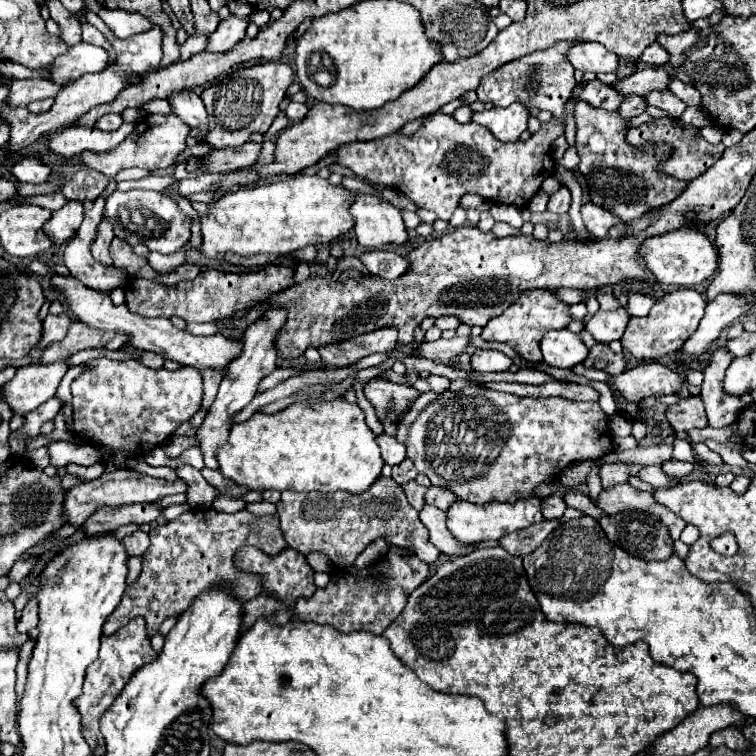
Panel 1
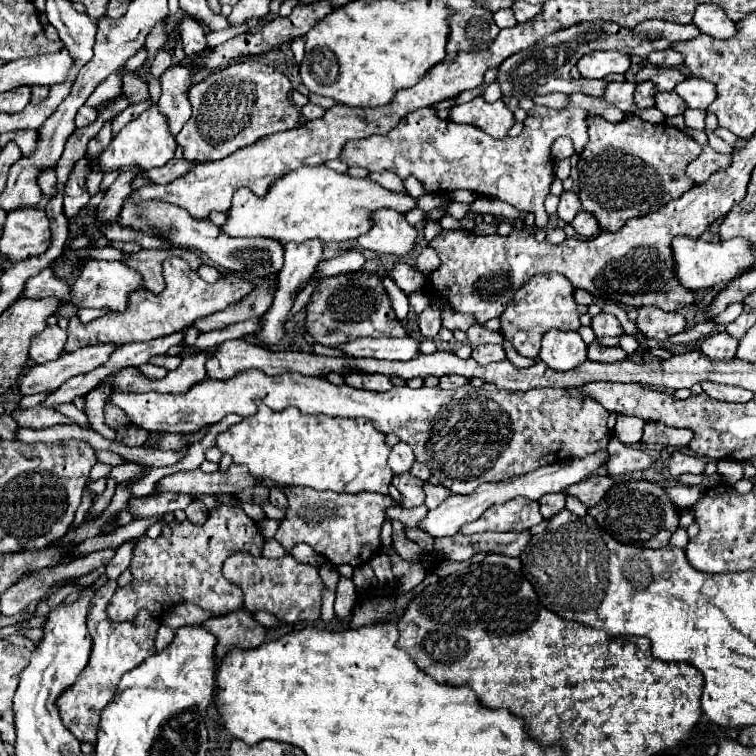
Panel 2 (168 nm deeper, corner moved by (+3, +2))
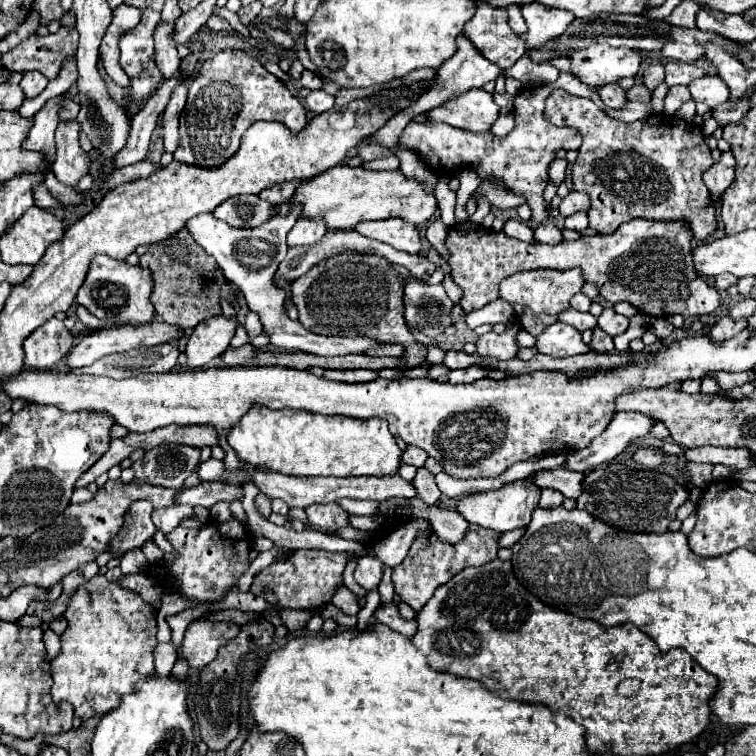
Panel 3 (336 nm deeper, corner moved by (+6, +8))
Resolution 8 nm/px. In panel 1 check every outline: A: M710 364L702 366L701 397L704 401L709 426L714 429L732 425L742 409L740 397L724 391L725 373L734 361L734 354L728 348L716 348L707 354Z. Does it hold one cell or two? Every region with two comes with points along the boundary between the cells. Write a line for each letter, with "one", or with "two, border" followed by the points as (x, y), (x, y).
A: one

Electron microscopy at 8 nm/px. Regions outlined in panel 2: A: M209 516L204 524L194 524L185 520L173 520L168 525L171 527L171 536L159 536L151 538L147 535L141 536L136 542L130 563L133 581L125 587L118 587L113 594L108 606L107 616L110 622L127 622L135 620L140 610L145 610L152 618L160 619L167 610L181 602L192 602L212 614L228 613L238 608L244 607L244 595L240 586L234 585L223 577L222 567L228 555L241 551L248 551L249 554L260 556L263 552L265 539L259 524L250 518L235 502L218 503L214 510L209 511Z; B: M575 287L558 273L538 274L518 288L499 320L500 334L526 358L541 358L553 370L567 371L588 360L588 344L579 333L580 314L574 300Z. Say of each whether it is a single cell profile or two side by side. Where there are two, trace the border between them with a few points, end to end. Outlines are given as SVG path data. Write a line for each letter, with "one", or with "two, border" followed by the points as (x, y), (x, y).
A: one
B: two, border (575, 331), (556, 328), (549, 329), (541, 337), (538, 354)

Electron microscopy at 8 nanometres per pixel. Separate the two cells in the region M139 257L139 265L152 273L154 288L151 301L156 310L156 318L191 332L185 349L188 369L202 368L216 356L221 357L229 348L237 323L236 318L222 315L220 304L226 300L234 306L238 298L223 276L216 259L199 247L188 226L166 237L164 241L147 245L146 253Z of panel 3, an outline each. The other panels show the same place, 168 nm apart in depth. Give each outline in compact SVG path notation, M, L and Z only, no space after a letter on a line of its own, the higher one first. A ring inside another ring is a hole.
M188 226L166 237L164 241L147 245L146 253L139 257L139 265L152 273L154 288L151 301L159 320L191 332L198 323L222 315L222 300L232 306L238 300L216 259L199 247Z
M224 315L213 316L198 323L191 331L191 338L185 349L188 369L202 368L216 356L221 357L229 348L236 332L236 324L236 318Z

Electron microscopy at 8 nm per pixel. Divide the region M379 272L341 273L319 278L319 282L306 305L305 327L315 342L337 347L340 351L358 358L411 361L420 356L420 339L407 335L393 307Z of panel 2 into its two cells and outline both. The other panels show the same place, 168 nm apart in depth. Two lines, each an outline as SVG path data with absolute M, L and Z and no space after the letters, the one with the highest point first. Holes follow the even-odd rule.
M367 271L341 273L319 278L319 282L306 305L305 327L315 342L338 347L361 337L392 338L407 335L393 307L379 272Z
M406 335L381 339L361 337L337 348L345 355L354 357L354 359L373 358L411 361L420 356L420 345L420 339L417 340L417 338L413 338L411 335Z

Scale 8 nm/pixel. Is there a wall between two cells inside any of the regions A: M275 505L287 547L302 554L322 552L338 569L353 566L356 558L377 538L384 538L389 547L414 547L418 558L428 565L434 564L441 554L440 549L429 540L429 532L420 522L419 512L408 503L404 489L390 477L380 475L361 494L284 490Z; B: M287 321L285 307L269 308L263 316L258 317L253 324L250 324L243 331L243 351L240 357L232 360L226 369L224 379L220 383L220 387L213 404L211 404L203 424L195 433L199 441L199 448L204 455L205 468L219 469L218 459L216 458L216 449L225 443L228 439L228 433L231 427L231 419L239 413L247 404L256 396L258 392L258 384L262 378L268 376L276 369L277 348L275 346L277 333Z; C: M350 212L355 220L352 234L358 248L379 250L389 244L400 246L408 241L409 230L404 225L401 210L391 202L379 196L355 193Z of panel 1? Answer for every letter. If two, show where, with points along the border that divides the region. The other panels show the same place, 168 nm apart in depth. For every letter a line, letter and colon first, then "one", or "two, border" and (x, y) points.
A: one
B: one
C: one

